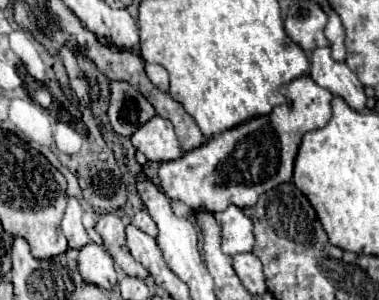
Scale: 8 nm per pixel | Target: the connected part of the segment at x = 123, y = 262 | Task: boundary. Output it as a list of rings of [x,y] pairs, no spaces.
[[[114,213],[102,215],[96,223],[96,231],[102,237],[106,251],[114,257],[114,263],[118,265],[120,271],[124,271],[130,277],[140,277],[140,279],[148,277],[148,271],[132,257],[132,253],[126,247],[122,217],[118,217]]]

